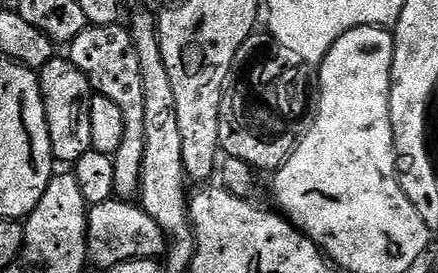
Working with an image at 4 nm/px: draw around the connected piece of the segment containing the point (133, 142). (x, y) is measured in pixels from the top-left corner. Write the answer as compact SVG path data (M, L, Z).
M119 23L110 26L93 24L82 30L72 39L70 59L72 65L92 84L93 93L110 98L122 106L122 114L126 118L126 138L122 138L122 146L118 146L114 157L114 186L116 196L132 198L140 191L140 171L142 170L142 154L144 153L144 91L142 90L142 66L138 62L138 50L134 50L131 31L127 27L120 28Z

